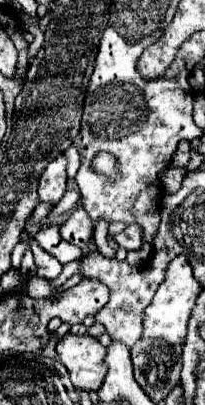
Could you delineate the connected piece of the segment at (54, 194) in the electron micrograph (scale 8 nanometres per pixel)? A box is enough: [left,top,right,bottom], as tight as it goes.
[39,156,67,206]

